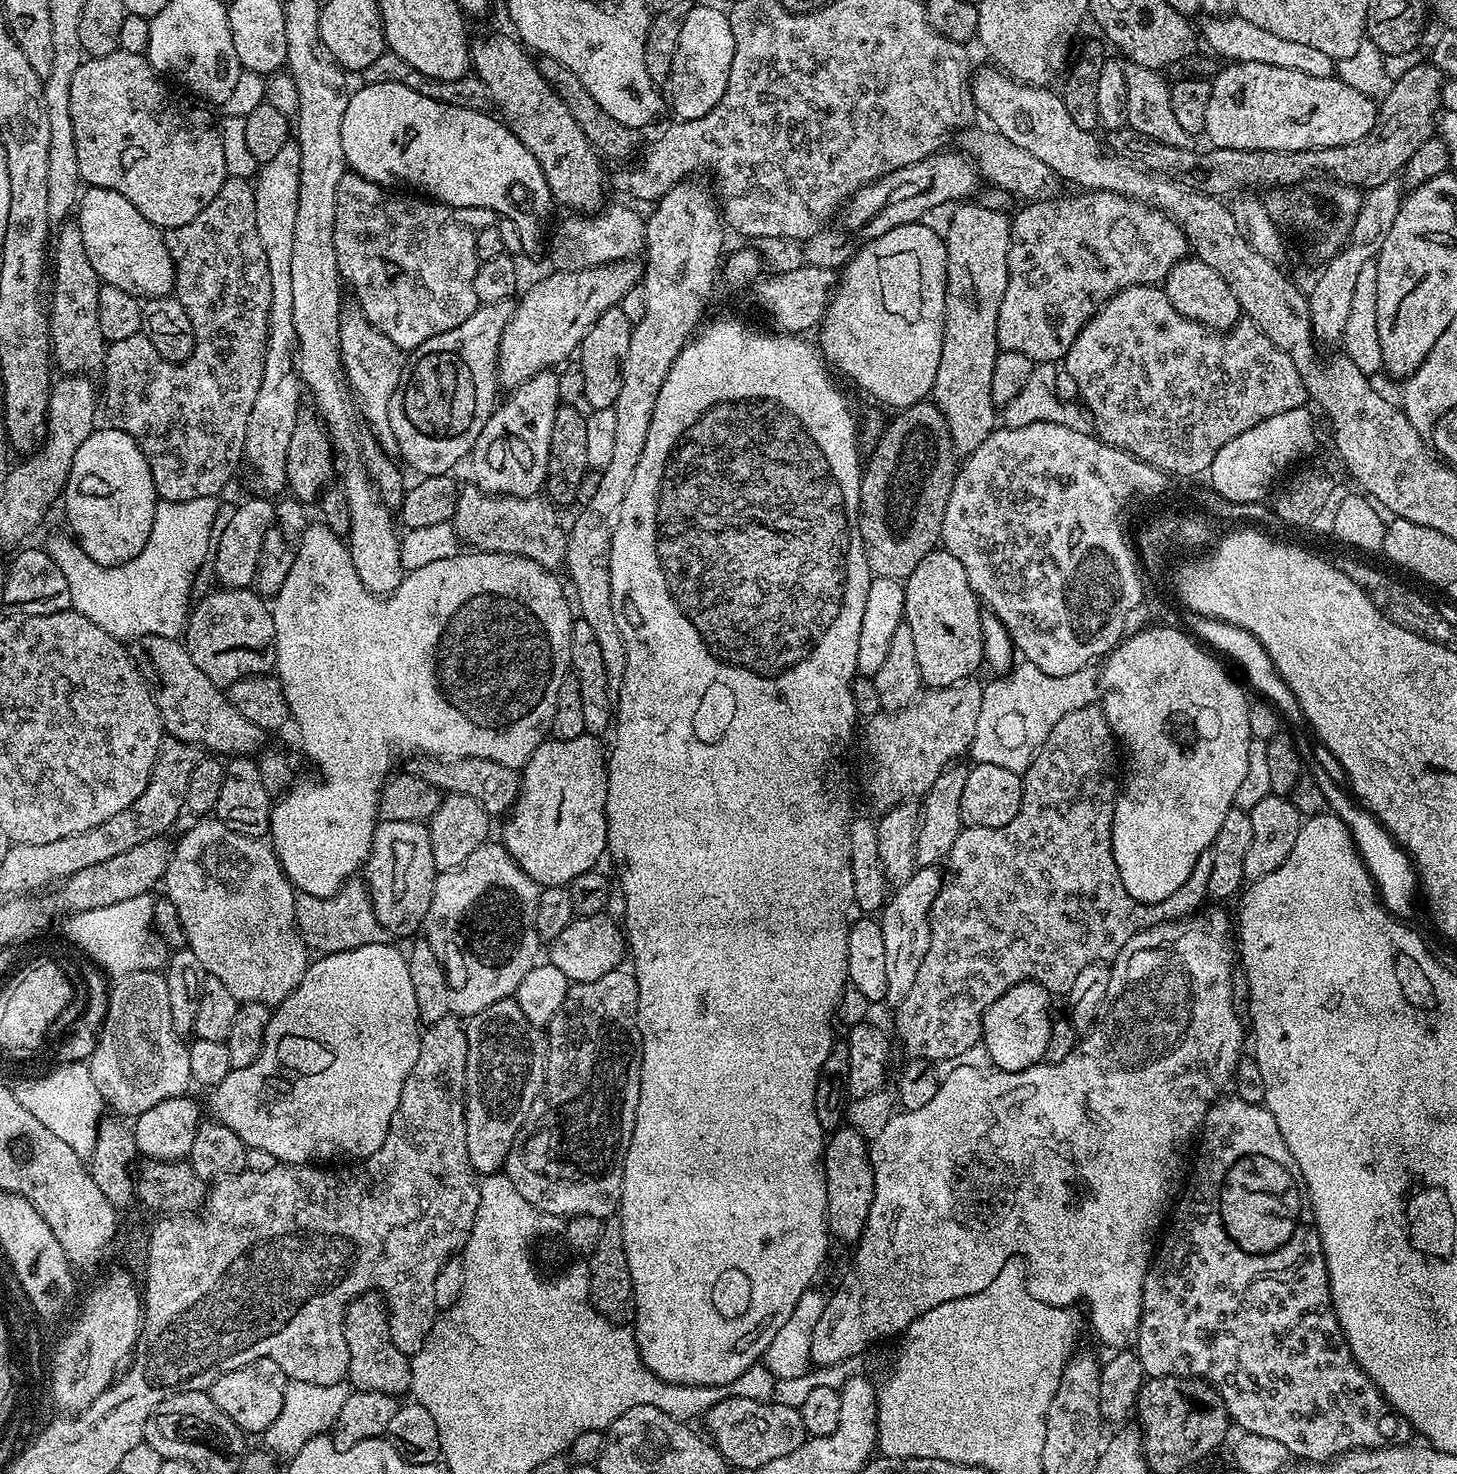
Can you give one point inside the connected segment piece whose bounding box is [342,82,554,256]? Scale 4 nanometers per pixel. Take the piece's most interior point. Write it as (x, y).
(459, 156)

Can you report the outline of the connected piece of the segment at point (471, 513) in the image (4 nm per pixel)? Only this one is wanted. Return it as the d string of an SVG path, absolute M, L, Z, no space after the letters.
M468 482L468 485L463 485L458 494L458 506L456 513L452 515L451 523L456 528L456 537L459 538L469 549L478 552L516 552L520 556L530 558L534 562L538 562L544 568L549 570L556 570L564 564L566 558L566 546L568 545L568 534L565 525L560 525L560 516L558 513L557 505L553 504L551 500L545 498L543 495L537 494L534 496L491 496L488 492L484 492L481 488L476 487L475 483Z

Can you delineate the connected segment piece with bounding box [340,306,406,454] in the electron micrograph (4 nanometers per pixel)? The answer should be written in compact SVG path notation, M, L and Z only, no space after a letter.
M359 306L341 307L340 310L340 362L346 375L347 385L360 399L360 410L368 423L367 431L375 436L384 451L396 452L394 430L390 430L390 398L402 378L406 363L405 349L394 346L390 338L381 334L375 326L364 317Z

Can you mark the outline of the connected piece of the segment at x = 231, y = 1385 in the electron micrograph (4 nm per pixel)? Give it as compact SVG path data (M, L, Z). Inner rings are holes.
M258 1358L254 1362L246 1362L246 1366L238 1366L238 1370L222 1374L206 1391L214 1406L218 1406L218 1410L222 1410L222 1414L226 1414L234 1426L241 1428L245 1434L263 1434L282 1411L282 1394L286 1394L288 1382L278 1362L270 1358Z

